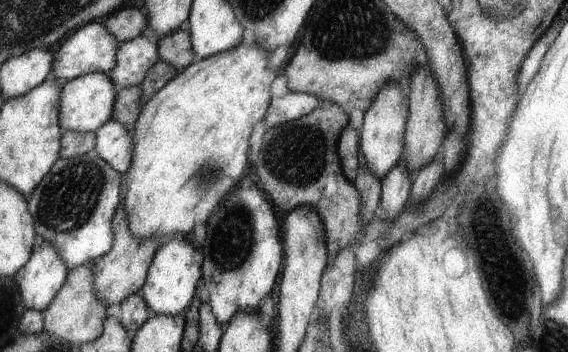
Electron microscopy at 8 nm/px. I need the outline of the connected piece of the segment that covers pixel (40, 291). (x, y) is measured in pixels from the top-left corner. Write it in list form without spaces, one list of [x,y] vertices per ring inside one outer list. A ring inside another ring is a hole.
[[[46,240],[35,244],[31,259],[16,272],[25,306],[45,310],[67,281],[70,269],[59,251]]]

